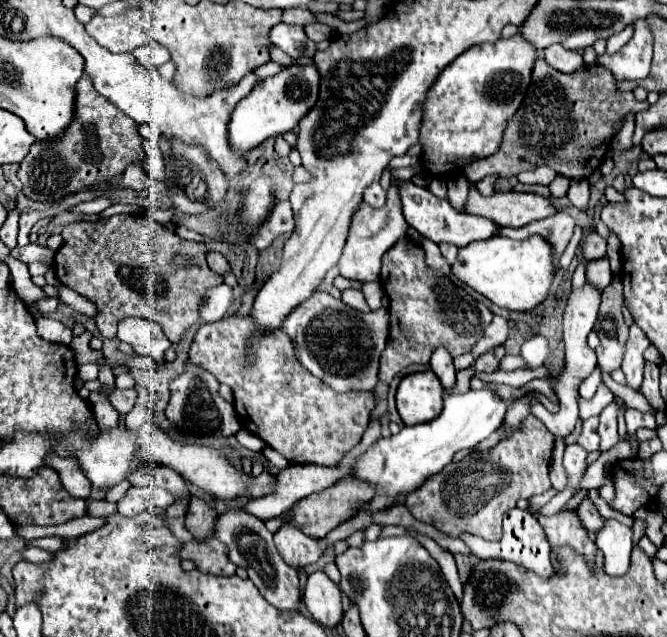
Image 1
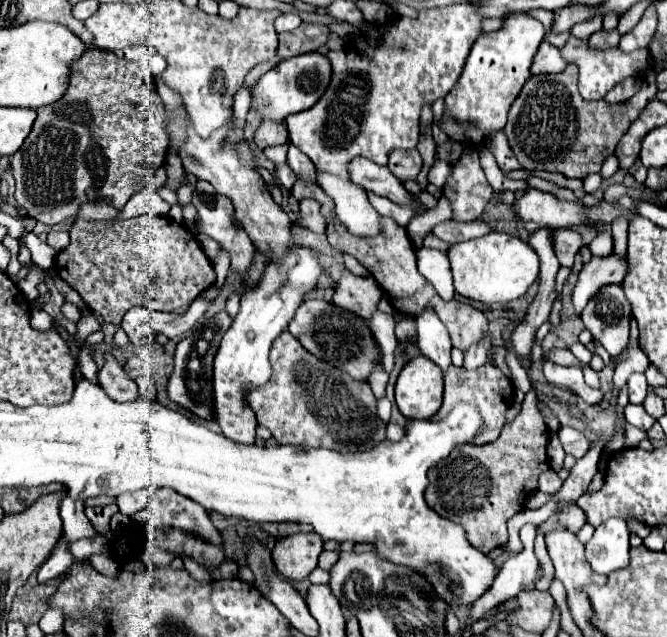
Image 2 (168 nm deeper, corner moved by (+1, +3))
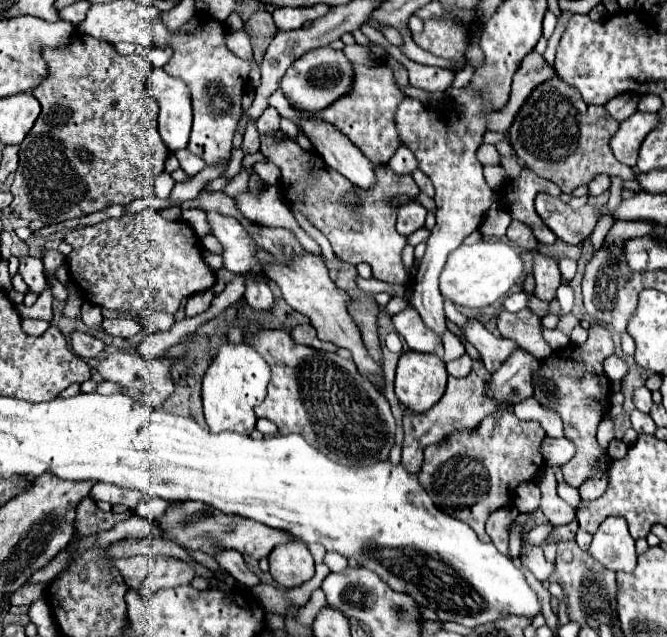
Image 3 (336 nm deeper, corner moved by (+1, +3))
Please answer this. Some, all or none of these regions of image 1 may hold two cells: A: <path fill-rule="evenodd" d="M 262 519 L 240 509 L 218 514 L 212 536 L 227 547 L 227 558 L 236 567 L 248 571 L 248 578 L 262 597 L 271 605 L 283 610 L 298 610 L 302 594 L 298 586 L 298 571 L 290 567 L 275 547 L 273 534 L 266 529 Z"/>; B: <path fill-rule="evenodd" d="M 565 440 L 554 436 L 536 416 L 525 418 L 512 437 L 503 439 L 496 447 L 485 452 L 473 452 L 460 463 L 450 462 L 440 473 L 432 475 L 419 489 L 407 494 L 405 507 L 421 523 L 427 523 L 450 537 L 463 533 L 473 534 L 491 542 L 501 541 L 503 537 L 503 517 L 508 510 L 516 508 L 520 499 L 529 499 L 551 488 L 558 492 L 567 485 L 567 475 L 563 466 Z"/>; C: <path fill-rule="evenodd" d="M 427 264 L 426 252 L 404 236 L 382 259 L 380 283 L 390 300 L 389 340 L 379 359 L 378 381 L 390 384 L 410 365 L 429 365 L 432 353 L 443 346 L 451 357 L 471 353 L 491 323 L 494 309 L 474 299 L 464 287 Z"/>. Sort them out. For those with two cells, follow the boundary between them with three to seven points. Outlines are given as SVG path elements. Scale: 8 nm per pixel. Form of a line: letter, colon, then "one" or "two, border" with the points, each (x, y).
A: one
B: two, border (555, 436), (553, 438), (550, 464), (547, 469), (547, 475), (552, 487)
C: one

